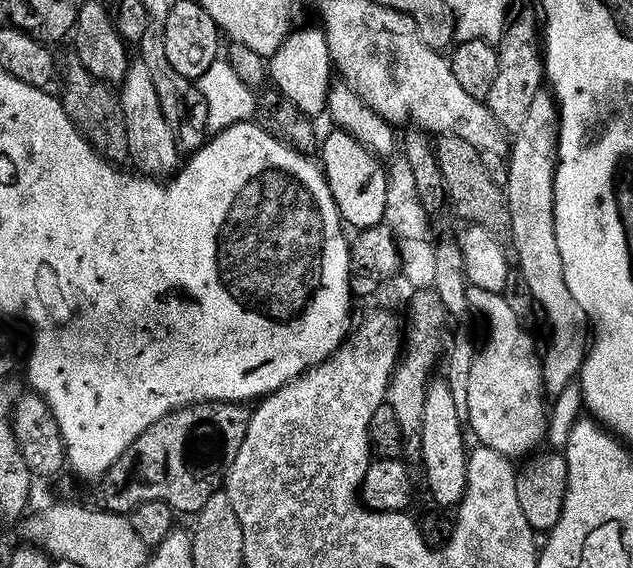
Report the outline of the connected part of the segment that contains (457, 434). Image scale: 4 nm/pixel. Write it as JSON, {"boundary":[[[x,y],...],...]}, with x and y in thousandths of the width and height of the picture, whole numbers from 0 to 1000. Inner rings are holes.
{"boundary":[[[703,667],[686,669],[675,692],[675,725],[668,731],[664,817],[671,819],[679,871],[703,896],[714,898],[727,891],[741,856],[744,790],[742,785],[735,785],[735,762],[738,769],[738,755],[725,738],[712,681]]]}

